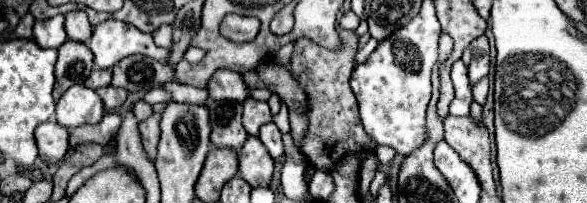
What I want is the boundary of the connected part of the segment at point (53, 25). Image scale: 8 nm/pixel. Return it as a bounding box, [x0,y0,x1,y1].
[34,16,66,48]

